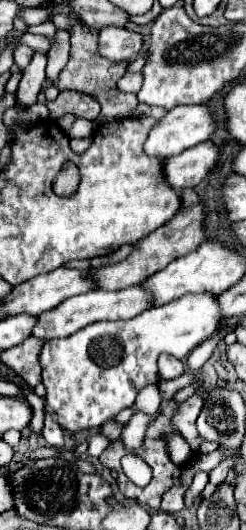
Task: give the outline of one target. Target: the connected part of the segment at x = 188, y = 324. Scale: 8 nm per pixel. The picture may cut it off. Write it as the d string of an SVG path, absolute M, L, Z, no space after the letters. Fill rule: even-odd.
M199 293L199 295L183 295L161 307L151 307L127 321L99 321L73 333L71 337L47 341L39 353L39 363L43 367L43 385L47 389L45 415L55 413L57 423L71 433L101 427L121 409L131 407L143 387L161 381L157 371L157 357L161 353L177 357L189 355L199 343L209 339L215 333L215 329L219 329L219 323L221 315L217 299L213 295Z

